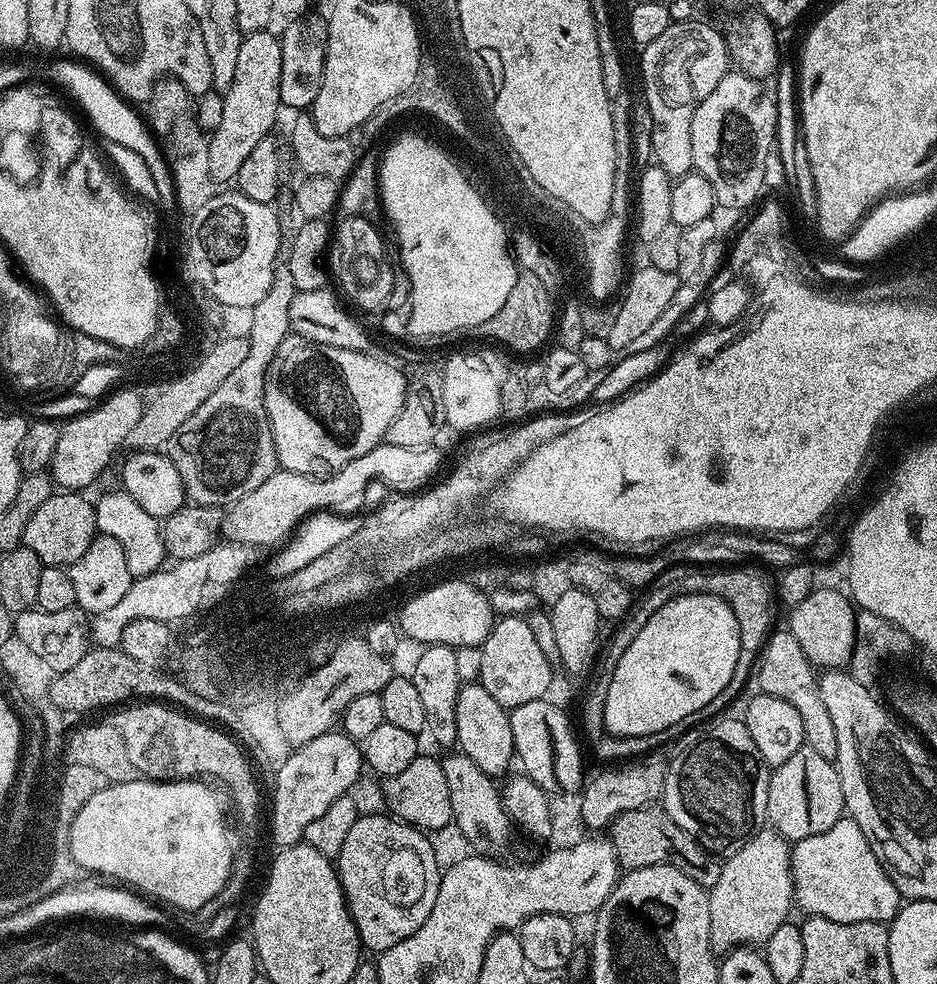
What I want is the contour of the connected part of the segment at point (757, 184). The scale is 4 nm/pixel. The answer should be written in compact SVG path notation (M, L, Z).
M730 70L722 82L718 82L718 86L706 94L698 110L694 110L694 122L690 126L690 143L694 146L692 167L704 175L706 182L710 182L716 203L721 209L748 208L761 199L764 175L768 172L768 155L773 155L776 143L776 100L764 86L753 76L747 76L739 70Z

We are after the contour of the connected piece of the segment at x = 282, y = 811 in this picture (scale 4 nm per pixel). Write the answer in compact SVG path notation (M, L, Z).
M333 730L314 738L296 748L289 754L286 762L282 762L282 768L274 776L276 785L272 788L272 840L277 844L277 849L292 848L303 841L306 834L306 826L316 819L333 804L338 798L349 795L353 791L356 779L360 776L360 768L365 767L364 753L361 745L351 740L343 730Z

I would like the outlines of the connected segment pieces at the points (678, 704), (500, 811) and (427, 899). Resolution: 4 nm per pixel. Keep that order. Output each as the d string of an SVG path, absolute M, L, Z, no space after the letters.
M706 590L703 592L681 592L673 595L672 599L662 605L653 616L647 617L643 621L645 624L636 632L636 637L624 648L624 653L616 660L616 665L612 668L612 677L608 680L608 689L602 692L602 709L604 711L604 728L612 736L649 736L675 729L675 724L683 722L687 716L692 716L695 712L703 710L707 704L712 704L725 691L729 691L732 679L734 678L734 666L742 658L740 647L740 635L738 634L738 618L734 618L734 610L722 598L710 594Z
M452 750L448 757L440 760L442 774L446 774L446 786L450 790L450 810L454 828L464 835L469 849L489 858L503 857L512 840L514 825L512 817L504 809L501 789L493 777L487 776L469 756L459 750Z
M361 814L346 837L342 850L334 858L336 873L340 875L340 885L360 935L360 943L373 954L390 950L390 946L398 946L402 938L410 938L410 934L414 934L414 930L426 922L430 910L434 910L434 898L438 898L442 875L442 864L436 861L436 852L428 841L431 839L421 829L413 828L411 824L405 824L391 815L383 815Z

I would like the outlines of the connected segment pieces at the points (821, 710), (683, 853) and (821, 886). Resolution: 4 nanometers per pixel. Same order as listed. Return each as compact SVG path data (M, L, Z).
M787 630L773 631L764 647L759 649L760 664L754 668L754 684L760 692L770 694L774 698L782 698L782 702L790 702L794 710L802 718L804 727L804 743L814 750L814 754L822 754L822 758L835 761L838 754L838 734L834 730L834 721L830 718L830 710L822 703L818 672L814 665L806 658L798 638Z
M649 806L623 812L610 825L610 839L621 869L669 864L682 870L682 874L694 878L694 882L698 882L705 890L712 889L714 882L718 882L721 861L714 858L713 853L695 836L682 830L682 826L678 826L678 822L674 822L674 818L670 818L663 807Z
M841 818L830 826L830 830L822 830L822 834L814 834L810 838L802 838L791 845L792 849L792 883L794 885L794 904L804 911L805 917L821 916L830 918L830 922L890 922L902 907L902 897L894 882L880 860L870 850L870 842L866 842L866 834L850 818Z

